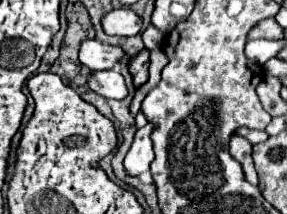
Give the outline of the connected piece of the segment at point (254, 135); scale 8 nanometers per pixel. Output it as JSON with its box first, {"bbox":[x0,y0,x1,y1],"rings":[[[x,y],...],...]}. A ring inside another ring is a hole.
{"bbox":[236,128,268,144],"rings":[[[238,128],[236,130],[240,136],[244,136],[244,138],[248,138],[248,142],[252,142],[252,144],[258,144],[258,142],[262,142],[262,140],[266,140],[268,138],[268,134],[264,132],[264,130],[250,130],[250,128]]]}

